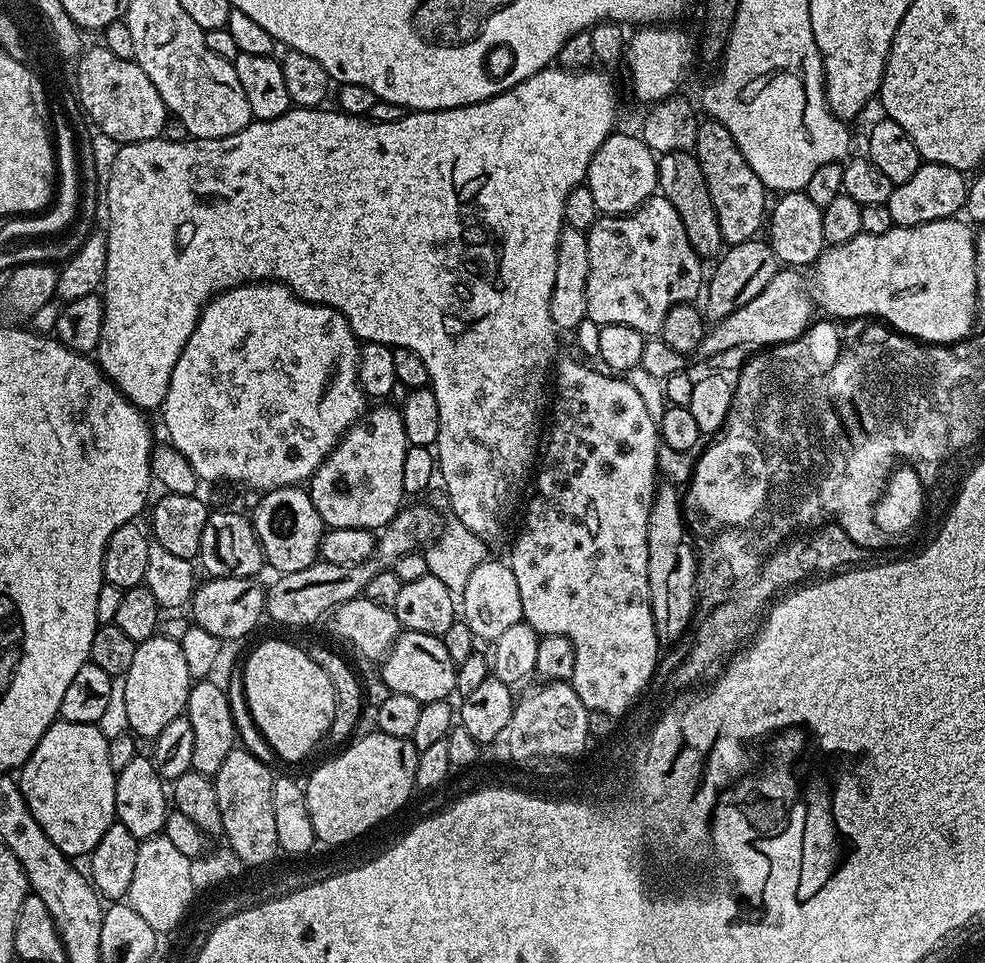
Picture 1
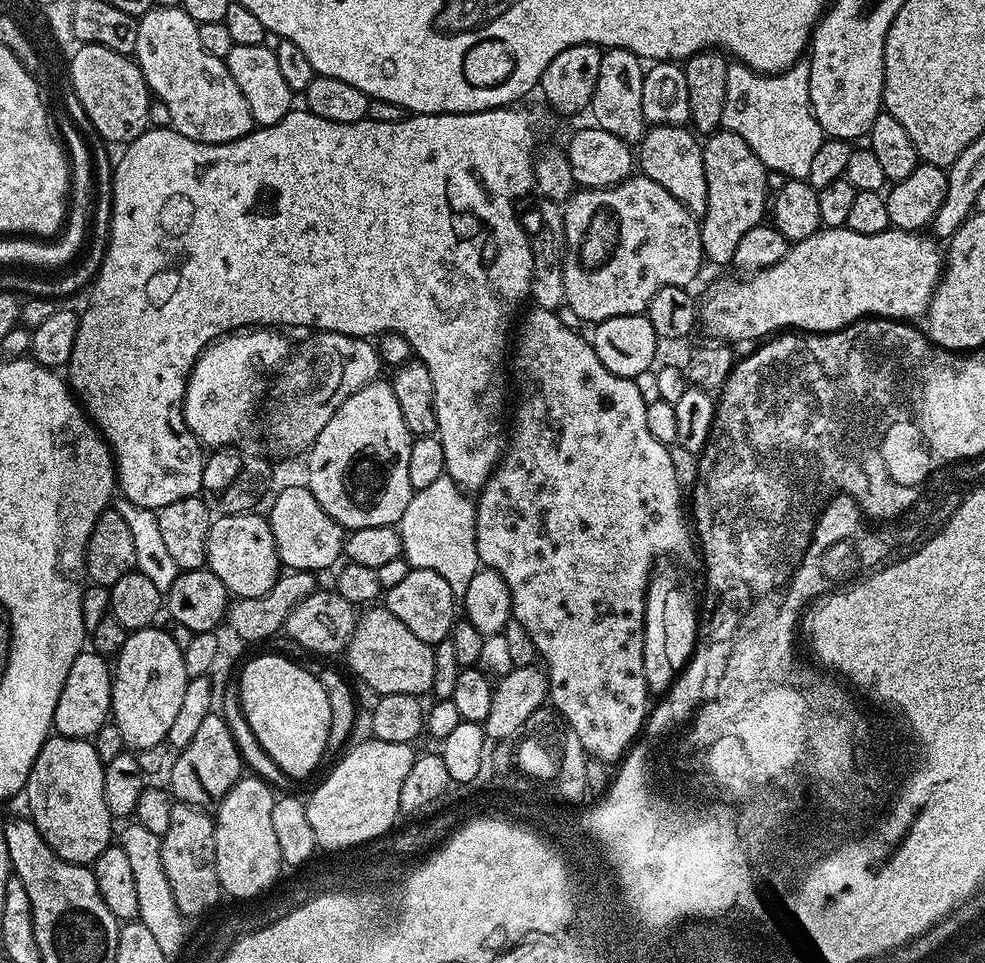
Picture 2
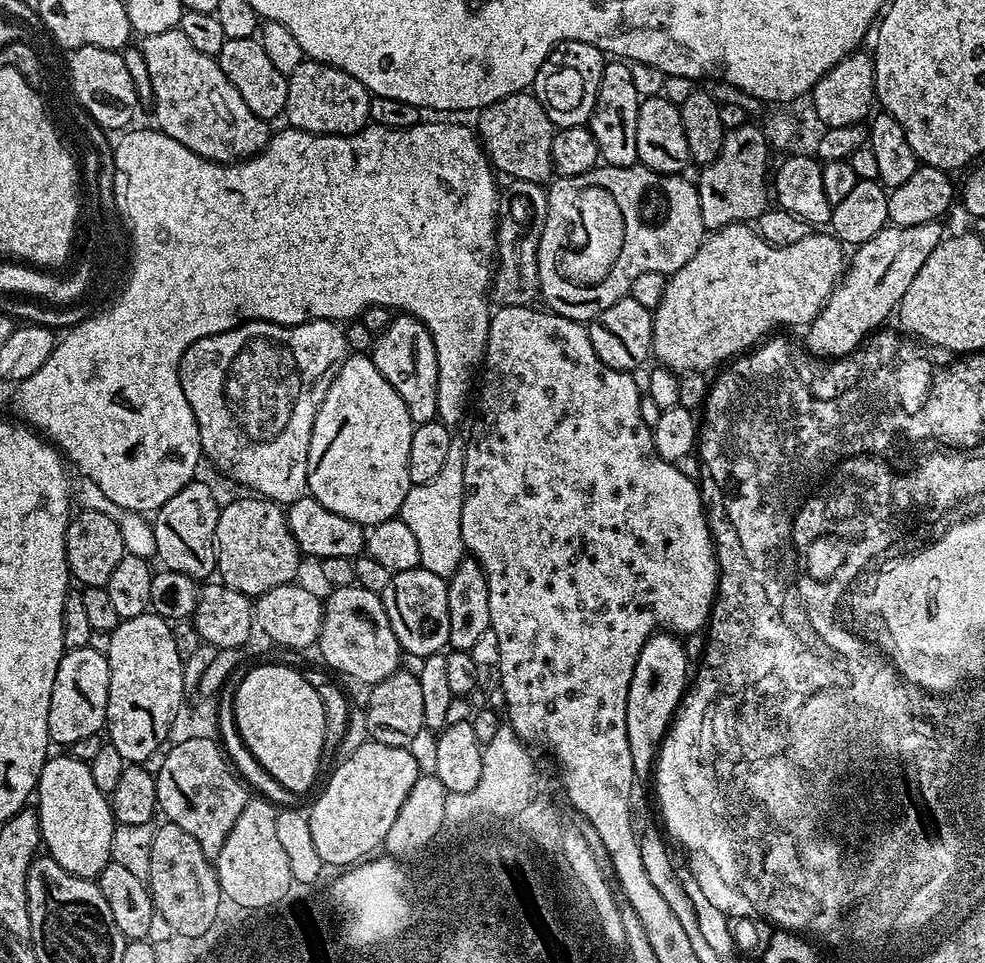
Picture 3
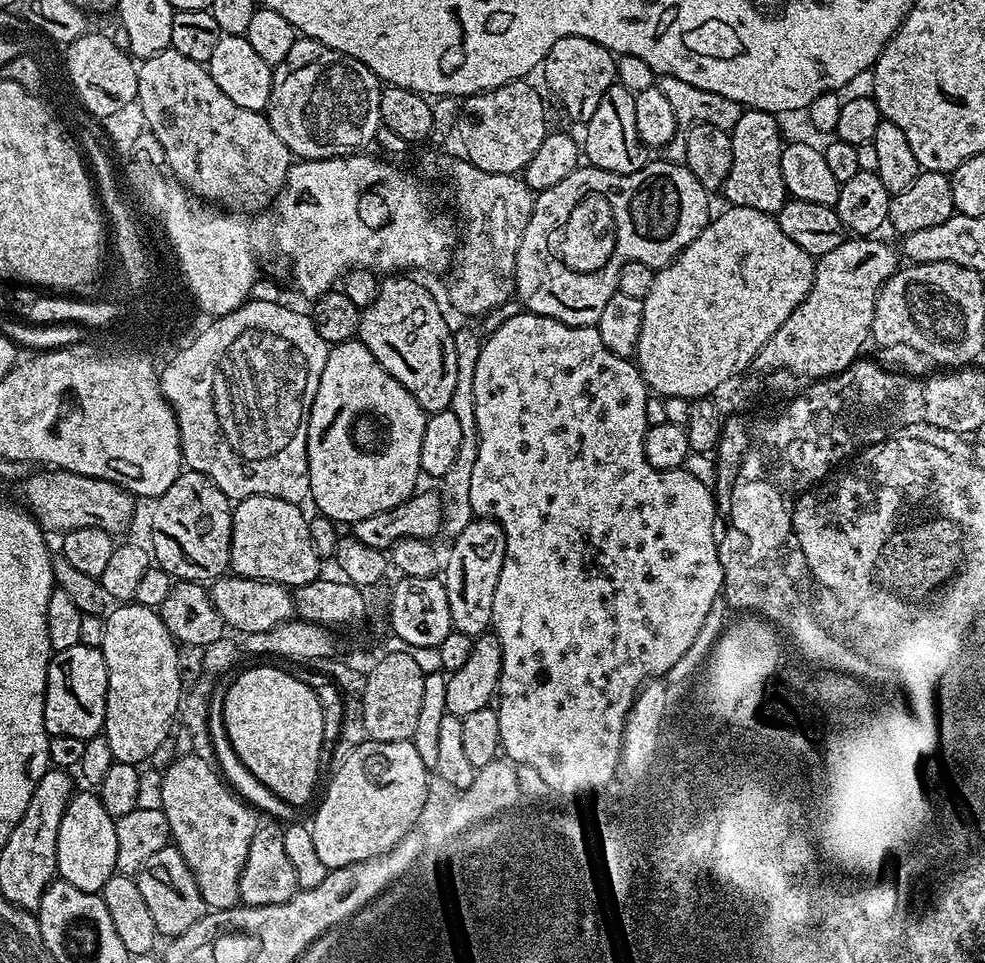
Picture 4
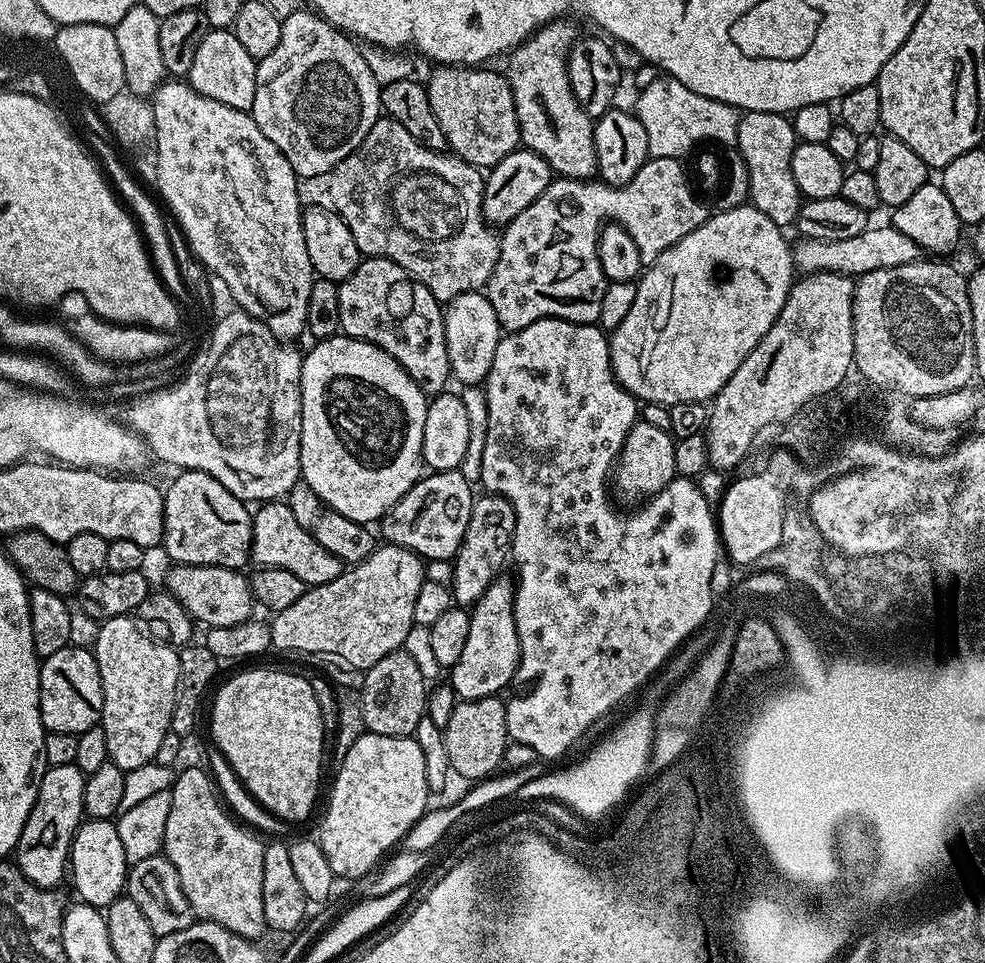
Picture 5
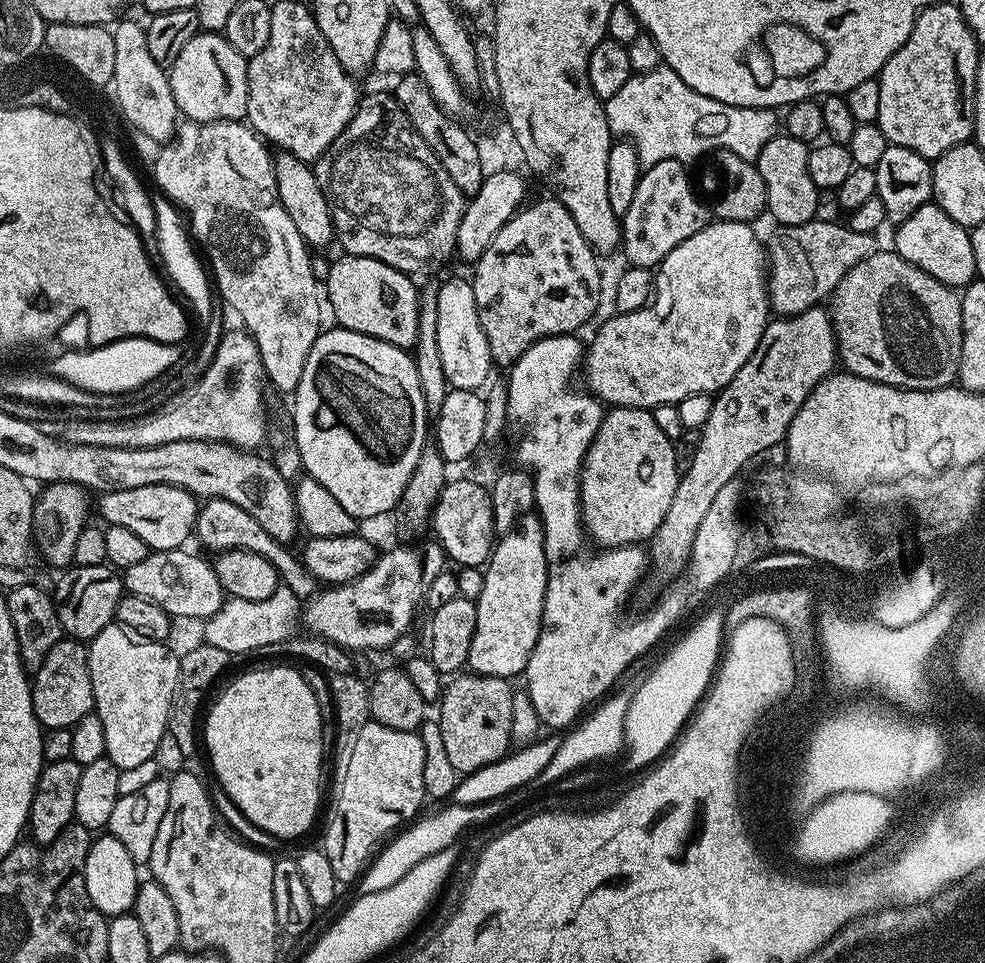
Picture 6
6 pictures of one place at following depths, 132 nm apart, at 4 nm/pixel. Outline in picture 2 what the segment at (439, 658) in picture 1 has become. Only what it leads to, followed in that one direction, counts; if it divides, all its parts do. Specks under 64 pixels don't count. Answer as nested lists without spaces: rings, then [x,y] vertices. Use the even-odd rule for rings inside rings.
[[[372,606],[359,613],[354,634],[348,640],[347,656],[352,667],[351,675],[374,686],[381,696],[410,694],[423,697],[431,693],[434,682],[433,645],[422,642],[422,638],[416,637],[403,622],[398,622],[387,606]]]

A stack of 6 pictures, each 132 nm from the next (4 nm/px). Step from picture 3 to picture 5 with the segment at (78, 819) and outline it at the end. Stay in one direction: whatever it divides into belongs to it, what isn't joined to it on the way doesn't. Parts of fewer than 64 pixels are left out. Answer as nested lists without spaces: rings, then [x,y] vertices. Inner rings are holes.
[[[85,819],[76,837],[72,839],[72,851],[70,853],[70,884],[76,887],[76,892],[83,903],[101,910],[107,909],[125,891],[128,882],[128,869],[130,865],[126,854],[122,850],[122,838],[118,838],[118,830],[112,820]]]

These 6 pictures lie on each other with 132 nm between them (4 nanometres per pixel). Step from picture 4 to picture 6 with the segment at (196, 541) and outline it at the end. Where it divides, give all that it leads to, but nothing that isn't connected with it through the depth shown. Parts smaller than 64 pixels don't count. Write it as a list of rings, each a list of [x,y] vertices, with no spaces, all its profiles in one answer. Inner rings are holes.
[[[215,498],[205,499],[196,513],[194,536],[208,548],[216,548],[215,550],[237,548],[266,557],[276,567],[283,587],[291,590],[302,602],[309,601],[318,592],[318,582],[298,559],[297,553],[295,556],[294,553],[288,552],[292,550],[279,544],[274,538],[270,538],[270,534],[266,534],[266,530],[262,530],[262,526],[258,526],[258,522],[254,522],[254,518],[246,514],[246,510],[242,510],[242,506],[234,506],[234,502]]]

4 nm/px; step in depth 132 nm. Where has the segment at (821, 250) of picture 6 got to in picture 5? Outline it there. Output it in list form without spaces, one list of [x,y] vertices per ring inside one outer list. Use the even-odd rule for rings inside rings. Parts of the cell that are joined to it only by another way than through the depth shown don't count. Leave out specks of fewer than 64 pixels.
[[[869,226],[862,230],[855,238],[845,240],[810,240],[797,239],[792,248],[793,265],[801,273],[809,272],[840,272],[844,276],[859,278],[865,276],[870,270],[882,270],[909,264],[921,259],[922,249],[914,242],[914,238],[906,238],[902,230],[891,226],[876,228]],[[801,268],[801,269],[800,269]]]

